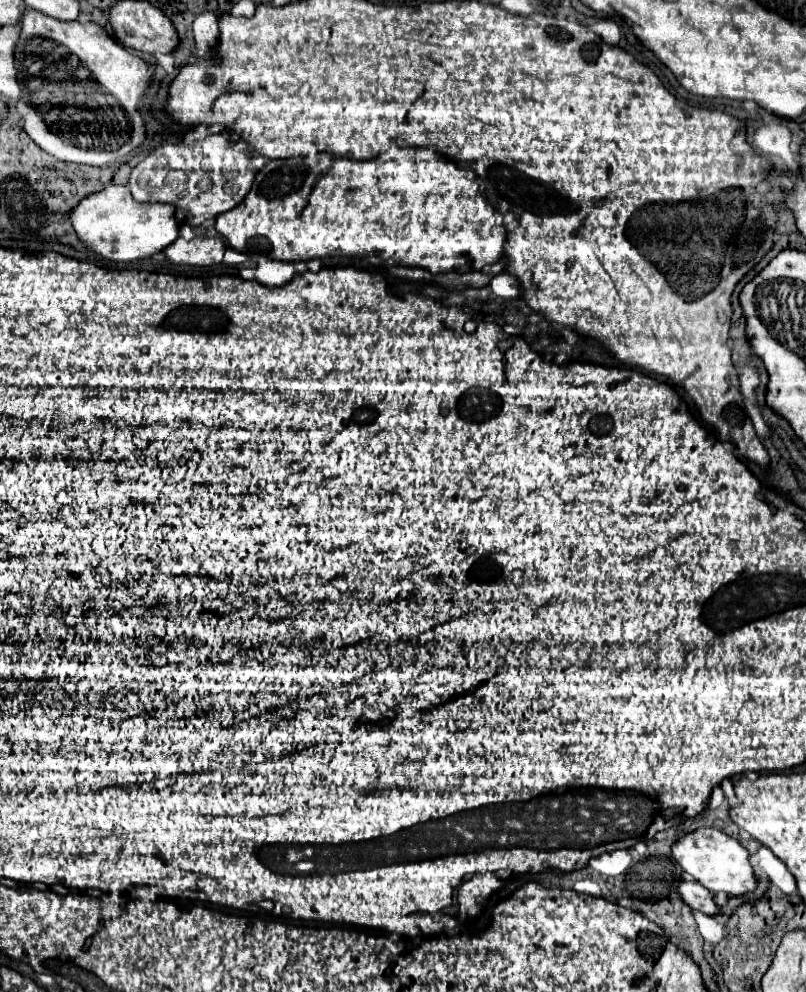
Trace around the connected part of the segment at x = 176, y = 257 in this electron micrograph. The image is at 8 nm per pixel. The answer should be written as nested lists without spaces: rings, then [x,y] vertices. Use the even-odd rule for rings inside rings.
[[[178,238],[168,250],[162,250],[162,254],[180,266],[212,266],[222,262],[224,250],[226,244],[220,238],[194,238],[190,242]]]

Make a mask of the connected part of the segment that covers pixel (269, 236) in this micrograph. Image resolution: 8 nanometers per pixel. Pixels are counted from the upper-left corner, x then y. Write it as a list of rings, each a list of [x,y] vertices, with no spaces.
[[[388,146],[388,150],[380,150],[380,154],[376,154],[374,158],[368,160],[350,160],[350,158],[336,158],[336,154],[318,154],[316,158],[278,158],[272,162],[266,162],[266,166],[262,170],[256,172],[252,190],[246,194],[244,202],[240,202],[236,208],[220,214],[216,218],[216,230],[218,234],[222,234],[222,238],[228,242],[228,246],[232,250],[238,250],[242,254],[250,252],[250,254],[262,254],[266,258],[274,258],[274,260],[312,260],[312,258],[324,258],[324,256],[338,256],[338,254],[346,254],[346,256],[364,256],[364,254],[374,254],[380,256],[382,260],[396,260],[402,262],[406,266],[418,266],[424,270],[430,270],[432,274],[448,274],[448,272],[476,272],[482,270],[484,266],[490,266],[494,262],[498,262],[502,258],[504,252],[504,230],[502,230],[502,218],[498,214],[494,214],[494,208],[486,204],[484,200],[484,192],[478,186],[478,178],[476,174],[472,174],[470,170],[462,170],[458,166],[454,166],[452,160],[448,160],[446,156],[440,156],[438,152],[432,152],[428,148],[400,148],[400,146]]]

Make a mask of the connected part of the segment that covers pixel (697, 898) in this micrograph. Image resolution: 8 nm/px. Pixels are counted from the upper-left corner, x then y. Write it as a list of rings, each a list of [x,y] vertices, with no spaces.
[[[678,880],[676,892],[692,910],[698,910],[704,914],[716,914],[718,912],[718,906],[712,900],[712,892],[694,880]]]

